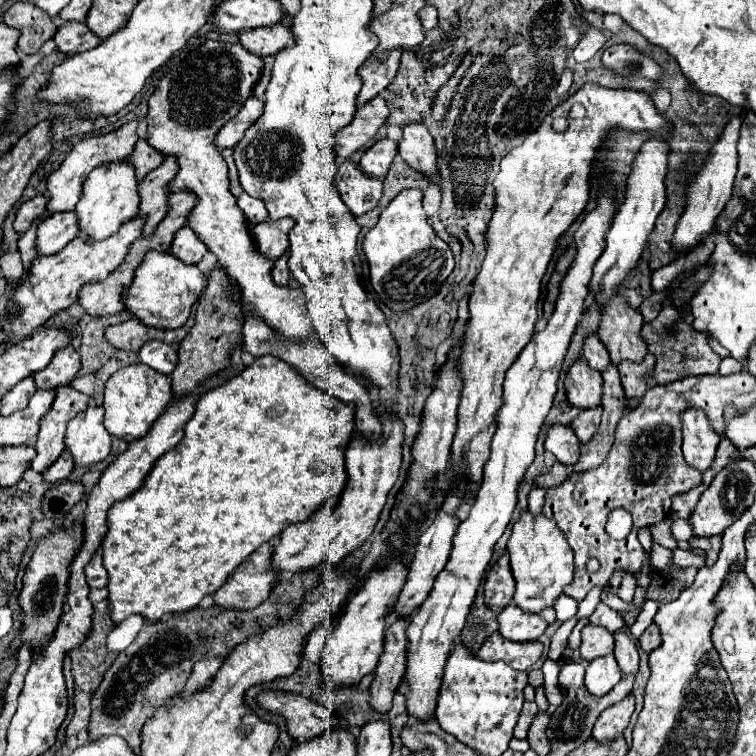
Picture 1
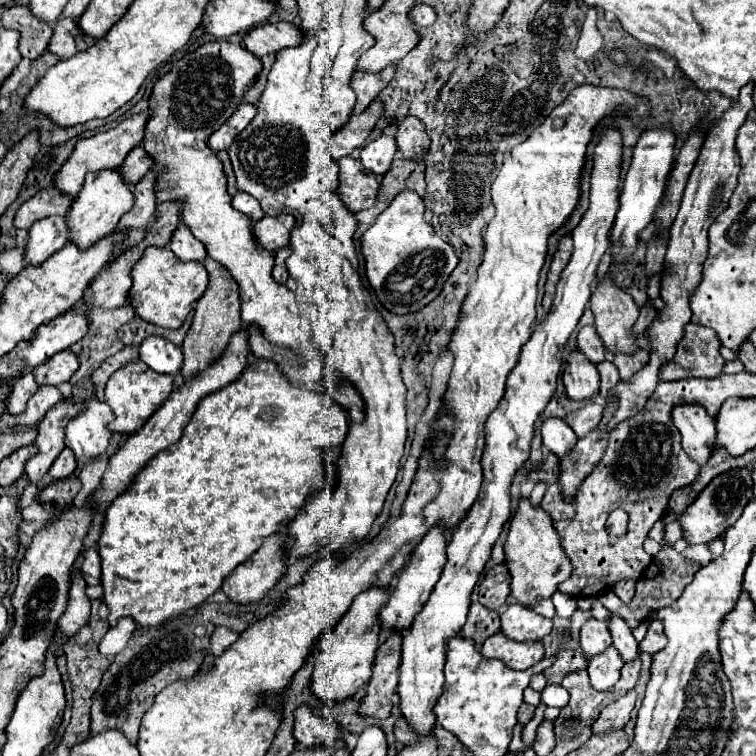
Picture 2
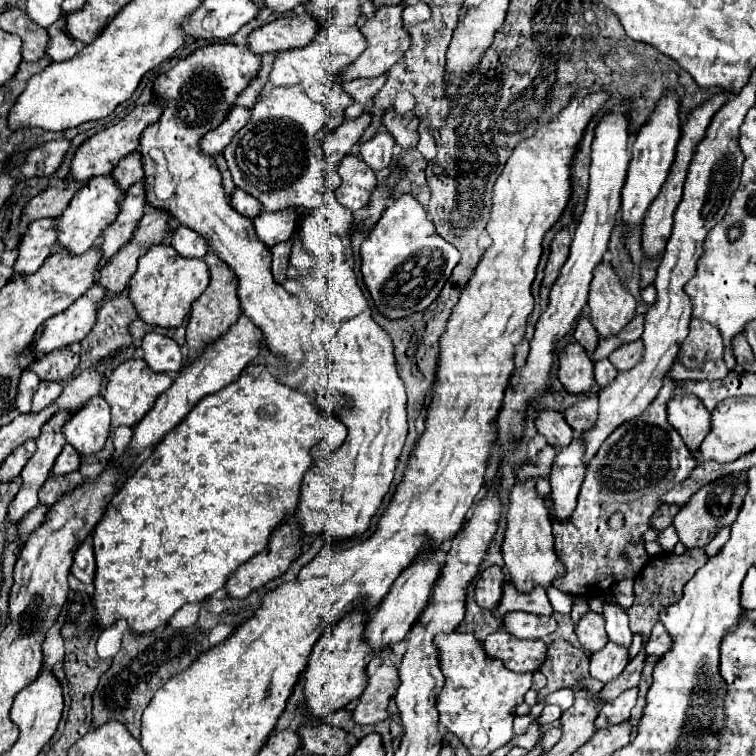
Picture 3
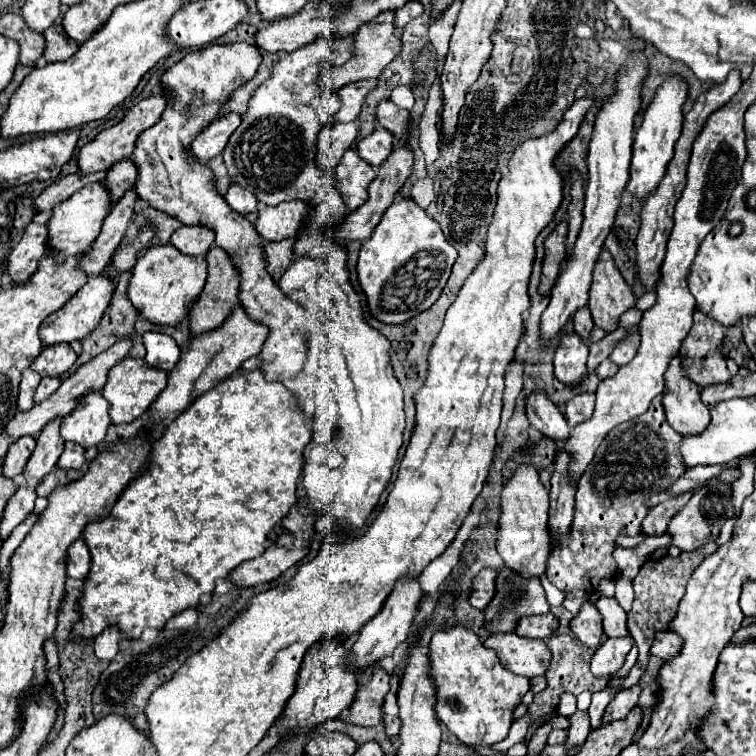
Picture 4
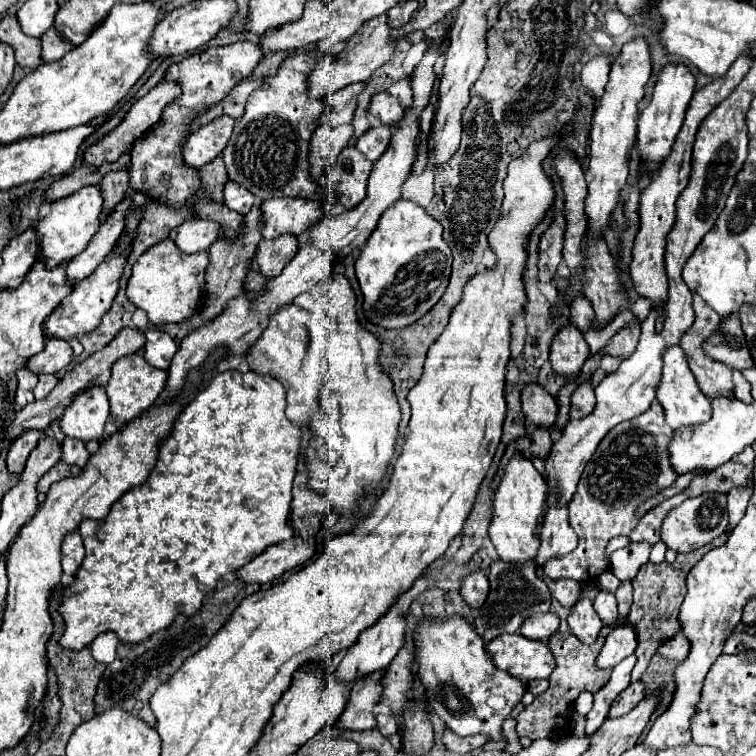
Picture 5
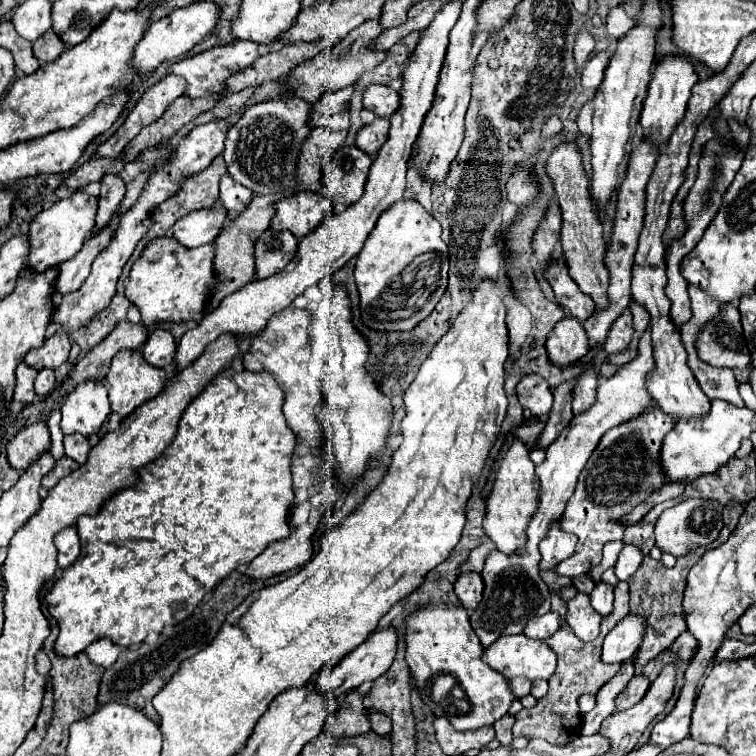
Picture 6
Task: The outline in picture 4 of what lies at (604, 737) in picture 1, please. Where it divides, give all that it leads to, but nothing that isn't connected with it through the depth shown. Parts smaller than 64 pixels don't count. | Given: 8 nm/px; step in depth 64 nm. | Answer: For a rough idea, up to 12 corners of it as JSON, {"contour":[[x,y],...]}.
{"contour":[[640,684],[620,690],[608,704],[602,722],[628,716],[638,704]]}

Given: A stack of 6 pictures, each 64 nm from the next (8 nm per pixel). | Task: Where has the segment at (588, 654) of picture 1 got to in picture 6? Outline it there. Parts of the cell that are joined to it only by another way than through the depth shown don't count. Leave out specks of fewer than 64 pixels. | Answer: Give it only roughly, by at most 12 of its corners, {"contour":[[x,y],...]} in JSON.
{"contour":[[588,594],[566,602],[566,622],[584,642],[600,632],[602,616]]}

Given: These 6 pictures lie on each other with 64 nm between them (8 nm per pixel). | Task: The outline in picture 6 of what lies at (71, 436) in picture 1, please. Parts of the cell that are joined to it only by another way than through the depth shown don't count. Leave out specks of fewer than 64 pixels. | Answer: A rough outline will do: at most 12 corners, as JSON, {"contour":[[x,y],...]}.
{"contour":[[102,382],[78,384],[62,406],[64,434],[92,436],[110,414]]}

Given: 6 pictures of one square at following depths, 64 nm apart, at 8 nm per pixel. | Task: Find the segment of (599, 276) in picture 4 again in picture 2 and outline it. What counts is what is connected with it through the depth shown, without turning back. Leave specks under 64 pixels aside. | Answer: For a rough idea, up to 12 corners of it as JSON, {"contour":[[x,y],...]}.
{"contour":[[612,278],[590,296],[594,328],[612,354],[632,354],[640,308]]}

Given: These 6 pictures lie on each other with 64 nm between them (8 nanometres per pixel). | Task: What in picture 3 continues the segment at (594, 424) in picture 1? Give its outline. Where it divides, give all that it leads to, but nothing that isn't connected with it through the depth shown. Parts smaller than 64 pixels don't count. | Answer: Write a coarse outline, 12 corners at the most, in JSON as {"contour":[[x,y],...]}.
{"contour":[[584,398],[566,408],[566,422],[576,436],[592,428],[598,412],[596,398]]}

